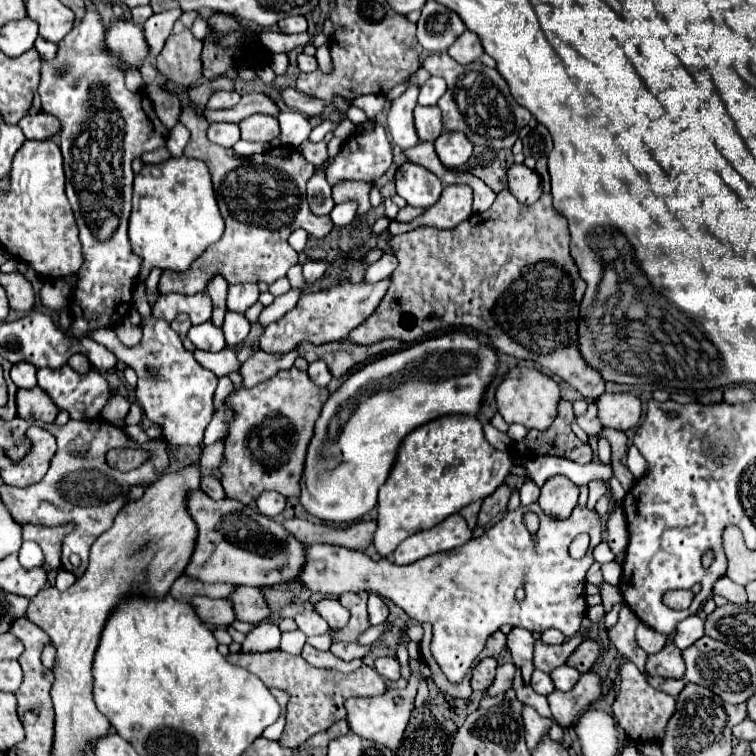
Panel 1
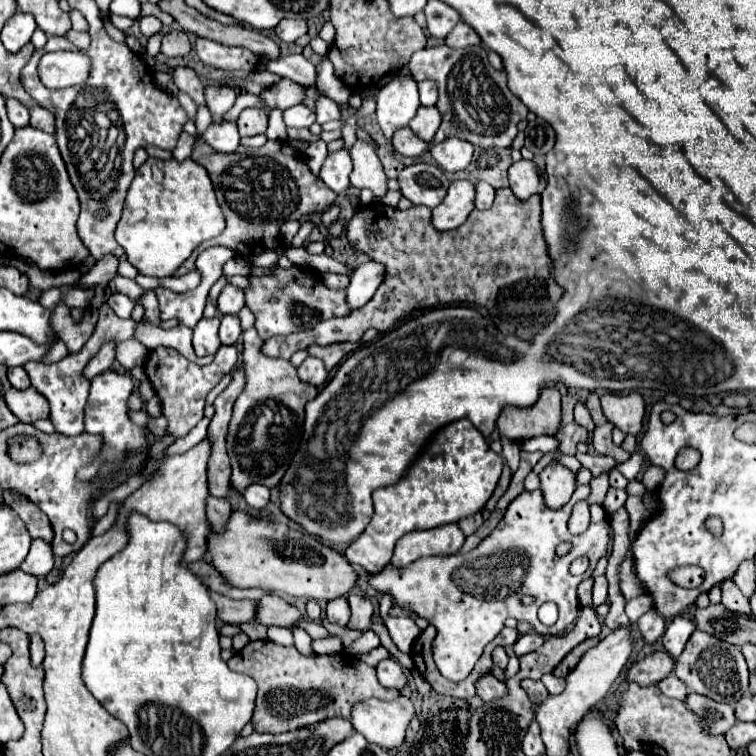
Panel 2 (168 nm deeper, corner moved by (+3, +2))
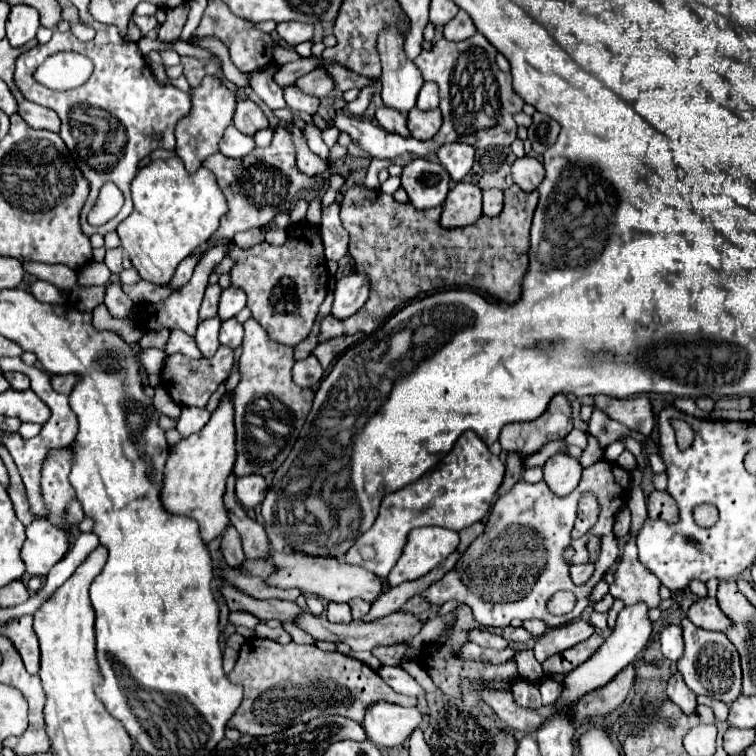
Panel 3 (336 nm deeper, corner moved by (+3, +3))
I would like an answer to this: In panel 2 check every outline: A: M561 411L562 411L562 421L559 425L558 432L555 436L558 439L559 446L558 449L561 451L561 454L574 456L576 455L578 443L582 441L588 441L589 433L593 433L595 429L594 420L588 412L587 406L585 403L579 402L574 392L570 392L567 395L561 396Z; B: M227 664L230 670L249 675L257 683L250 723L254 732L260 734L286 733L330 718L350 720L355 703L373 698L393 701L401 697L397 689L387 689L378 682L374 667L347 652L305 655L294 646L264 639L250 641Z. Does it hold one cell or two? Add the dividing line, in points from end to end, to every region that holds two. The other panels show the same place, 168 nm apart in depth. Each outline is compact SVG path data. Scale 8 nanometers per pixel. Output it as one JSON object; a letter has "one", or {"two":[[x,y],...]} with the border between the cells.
{"A":{"two":[[578,402],[572,409],[572,416],[588,433]]},"B":"one"}

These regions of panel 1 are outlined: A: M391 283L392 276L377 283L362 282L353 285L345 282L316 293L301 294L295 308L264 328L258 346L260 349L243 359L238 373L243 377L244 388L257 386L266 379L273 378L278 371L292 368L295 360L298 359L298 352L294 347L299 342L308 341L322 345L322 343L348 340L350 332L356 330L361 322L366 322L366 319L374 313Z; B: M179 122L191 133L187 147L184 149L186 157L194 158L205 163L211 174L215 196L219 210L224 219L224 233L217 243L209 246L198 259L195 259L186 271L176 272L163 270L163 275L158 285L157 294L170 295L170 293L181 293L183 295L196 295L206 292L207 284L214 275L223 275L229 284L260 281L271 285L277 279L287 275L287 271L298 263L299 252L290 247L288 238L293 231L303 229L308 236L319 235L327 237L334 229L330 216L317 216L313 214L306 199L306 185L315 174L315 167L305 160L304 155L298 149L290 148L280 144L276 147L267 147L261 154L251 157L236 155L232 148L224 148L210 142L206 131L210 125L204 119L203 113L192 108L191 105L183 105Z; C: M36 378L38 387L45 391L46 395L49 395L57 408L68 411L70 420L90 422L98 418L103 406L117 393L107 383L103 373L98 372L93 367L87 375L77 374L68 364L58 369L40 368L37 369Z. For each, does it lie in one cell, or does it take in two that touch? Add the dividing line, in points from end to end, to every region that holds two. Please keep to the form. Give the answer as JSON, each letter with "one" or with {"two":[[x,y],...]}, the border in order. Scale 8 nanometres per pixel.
{"A":{"two":[[259,349],[276,354],[293,350]]},"B":"one","C":"one"}

